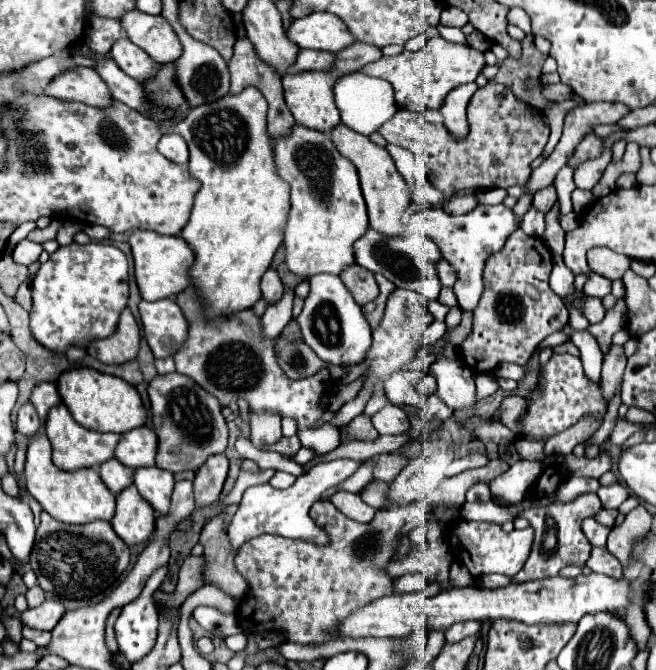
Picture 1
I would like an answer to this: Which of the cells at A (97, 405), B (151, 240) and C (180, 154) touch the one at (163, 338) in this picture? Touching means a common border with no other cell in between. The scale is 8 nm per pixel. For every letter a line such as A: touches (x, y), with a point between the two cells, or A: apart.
A: apart
B: touches (158, 299)
C: apart

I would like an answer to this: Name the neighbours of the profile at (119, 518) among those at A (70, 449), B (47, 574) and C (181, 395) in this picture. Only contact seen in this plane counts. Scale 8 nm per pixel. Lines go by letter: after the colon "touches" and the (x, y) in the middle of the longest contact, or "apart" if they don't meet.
A: apart
B: touches (118, 535)
C: apart

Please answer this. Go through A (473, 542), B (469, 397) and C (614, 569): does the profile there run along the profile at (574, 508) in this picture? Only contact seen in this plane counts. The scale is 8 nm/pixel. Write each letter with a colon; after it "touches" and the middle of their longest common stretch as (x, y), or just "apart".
A: touches (529, 552)
B: apart
C: touches (588, 556)

